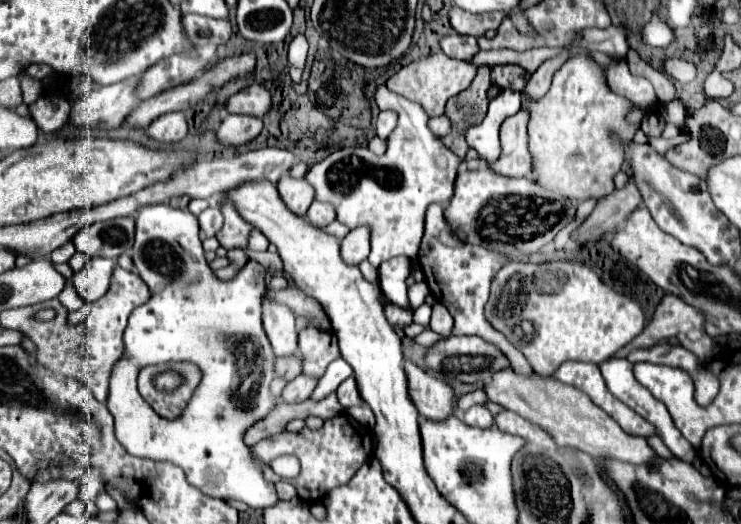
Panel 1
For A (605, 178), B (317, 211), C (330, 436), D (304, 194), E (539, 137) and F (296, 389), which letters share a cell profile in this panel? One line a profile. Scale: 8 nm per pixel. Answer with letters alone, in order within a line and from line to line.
A E
B
C
D
F

